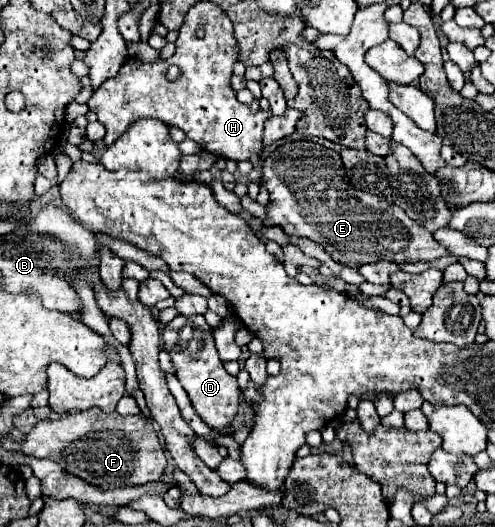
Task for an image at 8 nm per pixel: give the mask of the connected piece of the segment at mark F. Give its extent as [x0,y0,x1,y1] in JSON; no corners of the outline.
[22,407,166,489]

